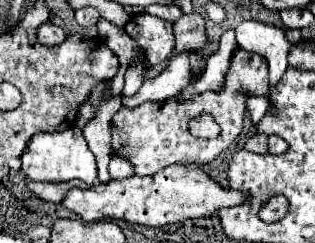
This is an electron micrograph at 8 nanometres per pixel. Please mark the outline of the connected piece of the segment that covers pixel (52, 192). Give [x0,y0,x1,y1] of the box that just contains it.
[30,182,76,204]

